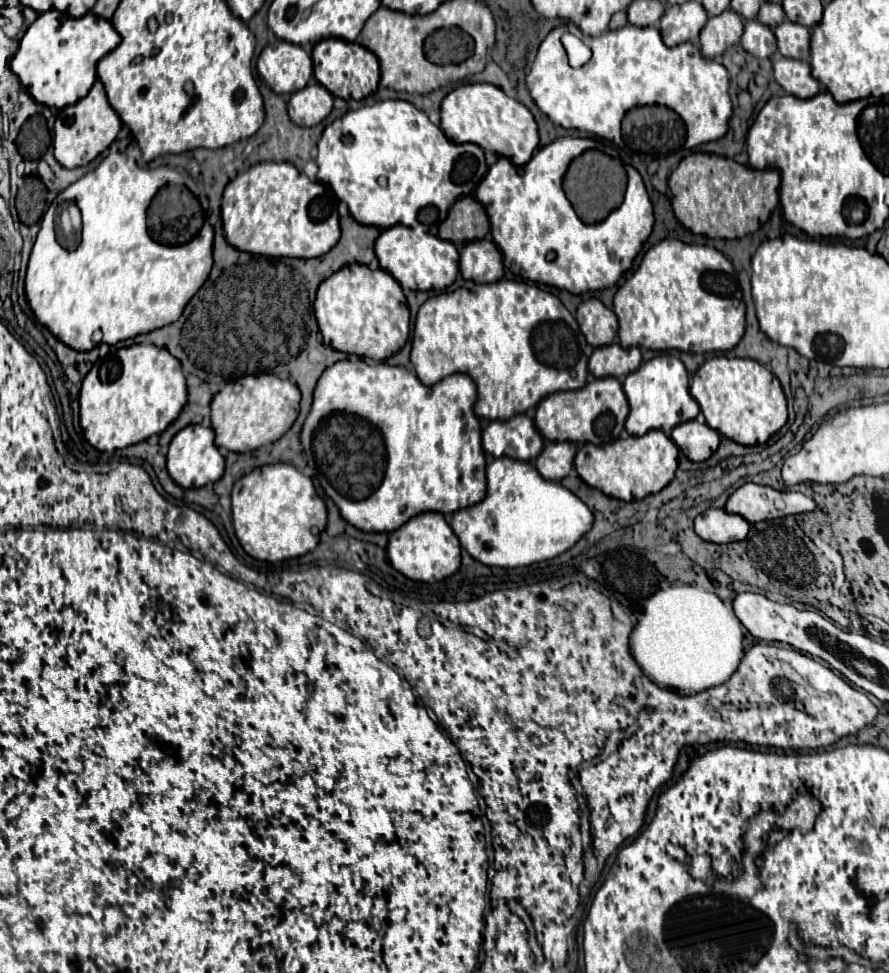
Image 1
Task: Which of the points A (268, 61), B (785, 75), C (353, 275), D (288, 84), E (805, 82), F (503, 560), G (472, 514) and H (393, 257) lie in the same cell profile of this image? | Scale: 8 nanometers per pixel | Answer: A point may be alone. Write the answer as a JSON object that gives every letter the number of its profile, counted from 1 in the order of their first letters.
{"A":1,"B":2,"C":3,"D":1,"E":2,"F":4,"G":4,"H":5}

